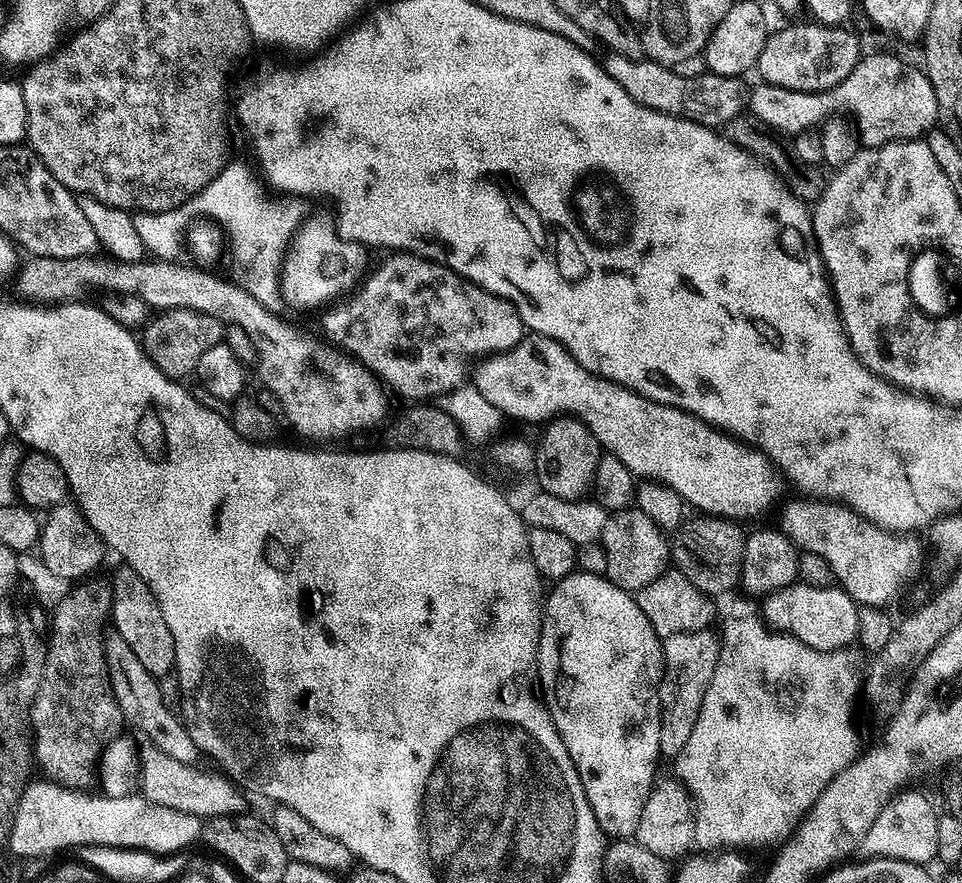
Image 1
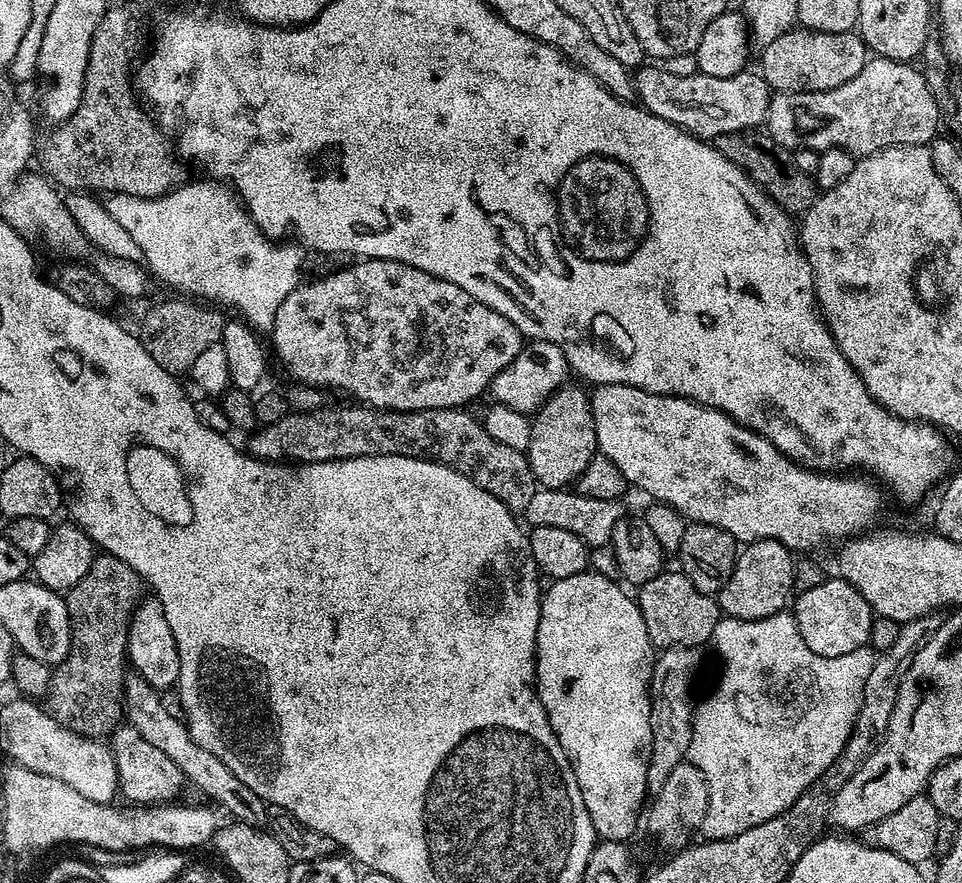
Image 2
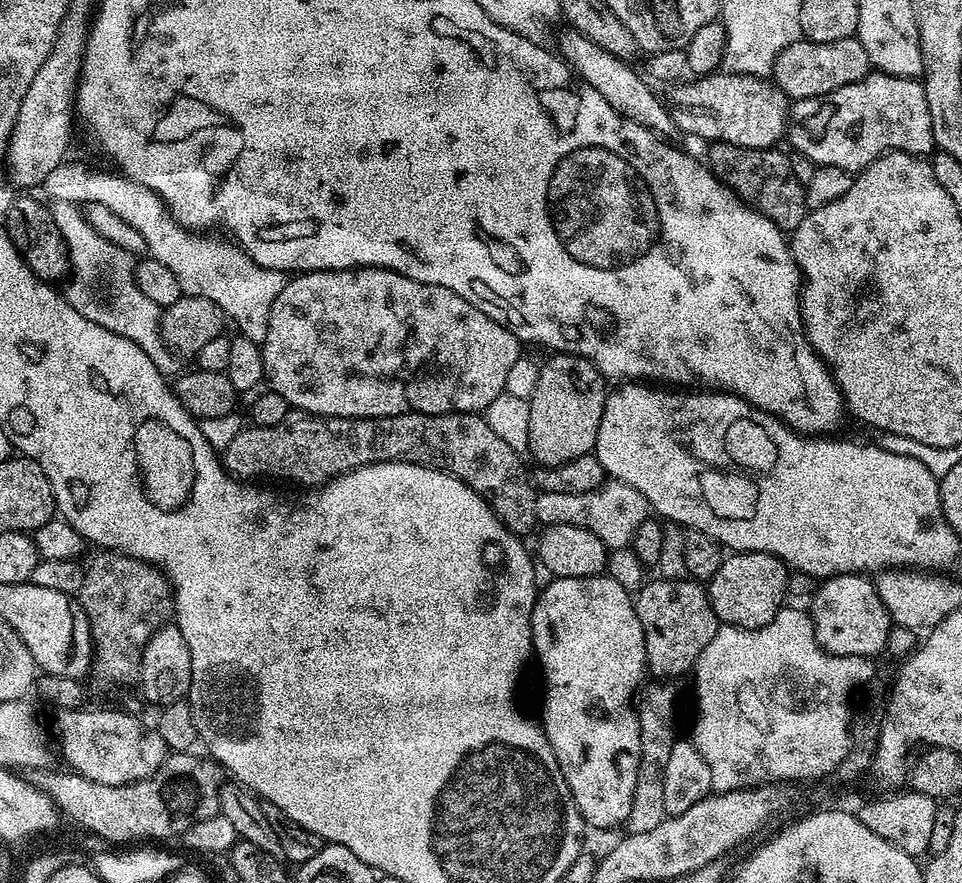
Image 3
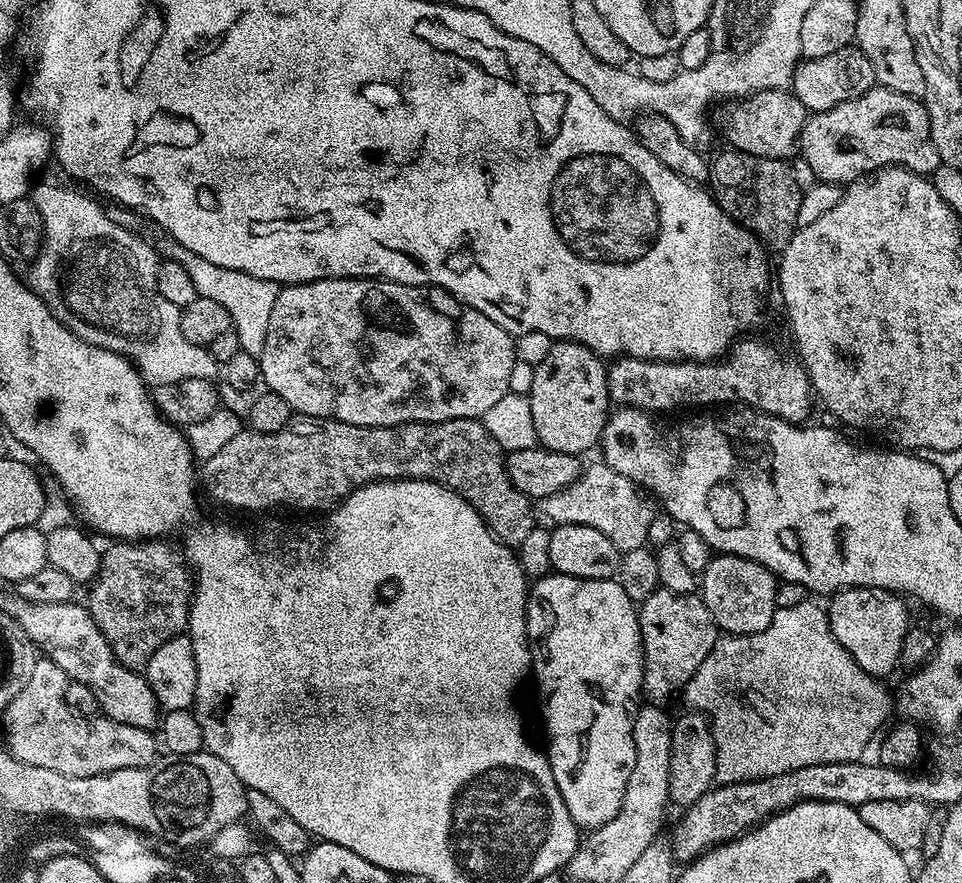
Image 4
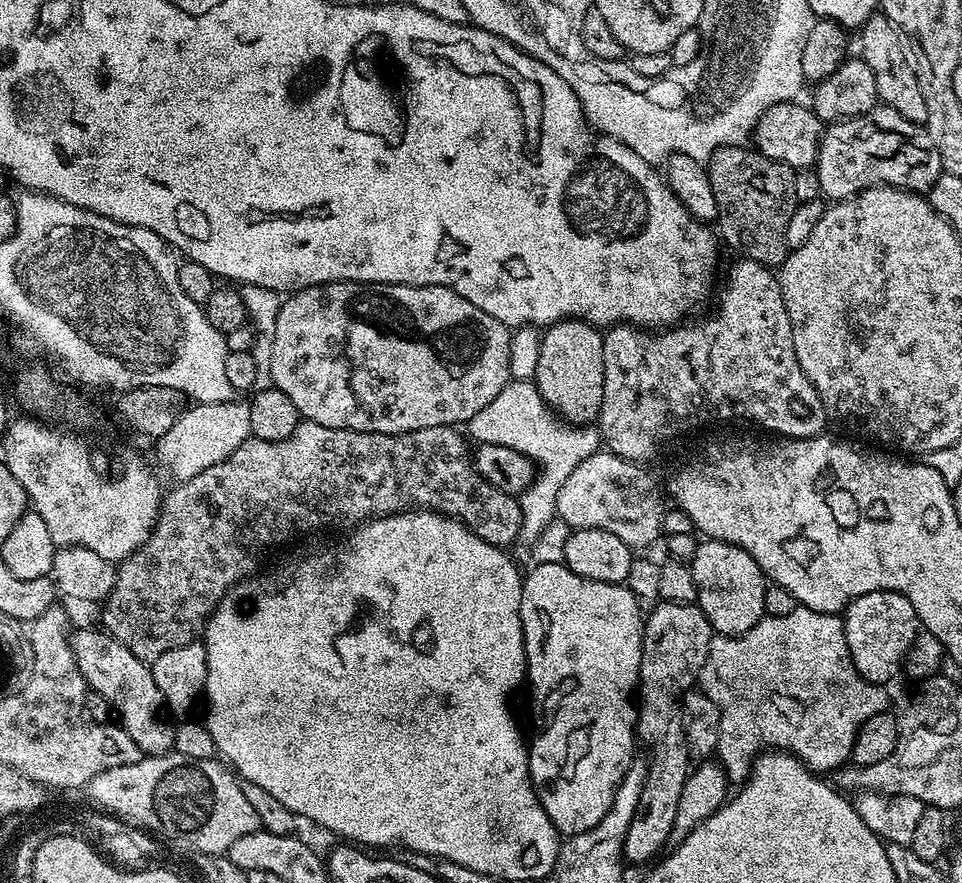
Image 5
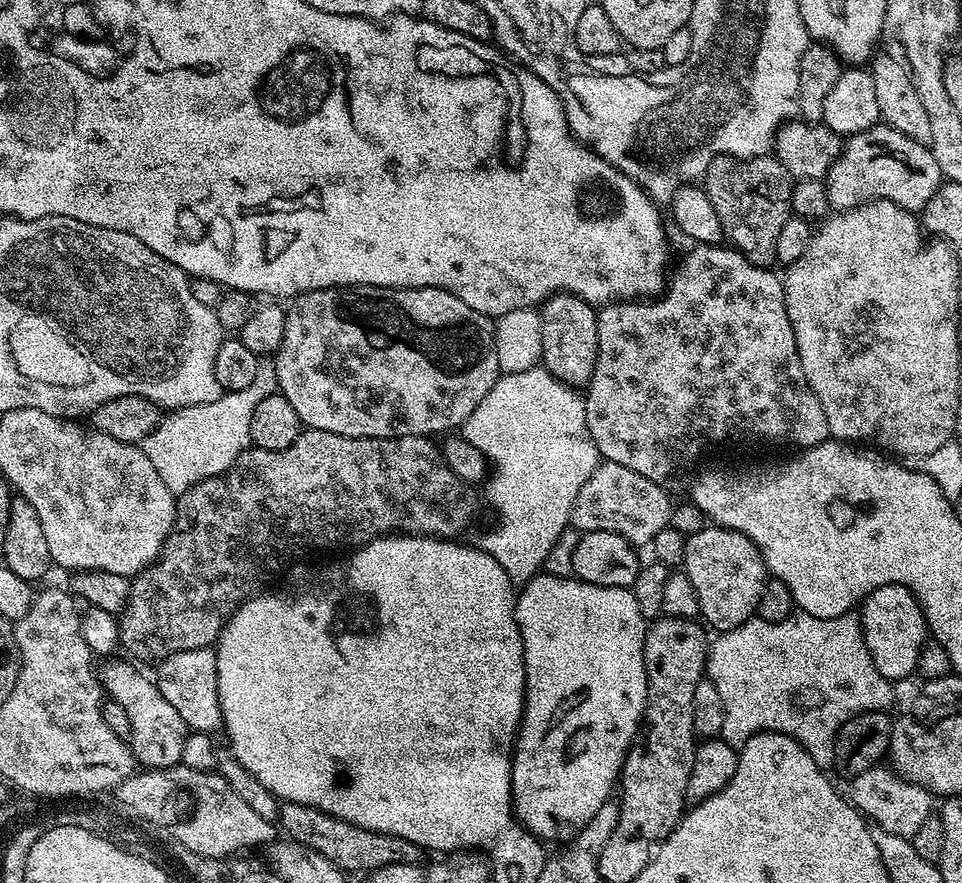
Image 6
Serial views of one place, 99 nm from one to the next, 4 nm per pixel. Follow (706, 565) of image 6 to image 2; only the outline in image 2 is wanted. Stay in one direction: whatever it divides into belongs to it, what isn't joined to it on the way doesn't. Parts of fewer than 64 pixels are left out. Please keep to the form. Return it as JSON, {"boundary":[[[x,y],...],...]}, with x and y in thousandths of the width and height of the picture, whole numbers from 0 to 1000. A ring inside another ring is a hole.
{"boundary":[[[785,612],[768,622],[765,640],[751,668],[746,683],[753,698],[768,702],[787,702],[816,692],[815,684],[825,670],[827,641],[823,622],[813,618],[808,612]],[[823,670],[823,672],[822,672]]]}

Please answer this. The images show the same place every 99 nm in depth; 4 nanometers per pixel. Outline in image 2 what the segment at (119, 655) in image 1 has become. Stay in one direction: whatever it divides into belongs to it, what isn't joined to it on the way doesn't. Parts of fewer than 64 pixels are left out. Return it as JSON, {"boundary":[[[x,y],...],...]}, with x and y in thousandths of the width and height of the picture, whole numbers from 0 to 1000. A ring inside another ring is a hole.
{"boundary":[[[140,763],[130,764],[129,815],[132,823],[143,827],[143,831],[148,831],[148,836],[152,836],[152,840],[156,840],[156,845],[168,849],[168,854],[173,854],[173,858],[177,858],[177,863],[181,863],[181,867],[185,867],[185,872],[189,872],[192,884],[199,891],[201,888],[210,900],[217,901],[221,906],[221,908],[219,907],[221,912],[230,911],[241,923],[238,925],[242,930],[267,935],[280,932],[281,920],[274,916],[278,915],[277,907],[268,904],[268,899],[264,899],[264,895],[260,895],[260,890],[256,890],[256,886],[252,886],[252,881],[243,881],[243,877],[239,877],[239,872],[235,872],[234,865],[228,858],[222,858],[222,854],[218,854],[218,849],[210,849],[210,845],[206,845],[206,840],[202,840],[192,819],[188,814],[178,812],[168,800],[167,785],[163,784],[160,777],[156,777],[156,772],[152,772],[152,768]]]}

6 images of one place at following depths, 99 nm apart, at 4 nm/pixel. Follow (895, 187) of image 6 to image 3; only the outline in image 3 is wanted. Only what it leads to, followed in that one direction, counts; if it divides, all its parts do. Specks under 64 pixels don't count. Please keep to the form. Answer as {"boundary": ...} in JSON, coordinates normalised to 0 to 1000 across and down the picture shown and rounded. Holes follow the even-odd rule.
{"boundary":[[[910,79],[903,80],[892,93],[875,97],[858,109],[826,114],[821,122],[817,159],[824,163],[823,168],[828,173],[837,176],[849,188],[874,189],[885,197],[904,188],[904,183],[920,177],[922,172],[945,172],[947,177],[960,179],[973,168],[971,147],[967,143],[967,120],[963,120],[959,94],[955,89],[933,88]]]}

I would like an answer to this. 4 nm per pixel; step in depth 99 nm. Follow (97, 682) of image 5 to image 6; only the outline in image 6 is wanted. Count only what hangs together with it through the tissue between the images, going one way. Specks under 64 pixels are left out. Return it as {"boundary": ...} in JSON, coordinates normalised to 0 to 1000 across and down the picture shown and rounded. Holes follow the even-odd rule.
{"boundary":[[[123,747],[103,760],[102,769],[109,785],[132,806],[137,830],[134,834],[137,854],[144,866],[155,870],[176,870],[187,864],[193,826],[181,800],[168,789],[161,771],[152,768],[137,753]]]}

